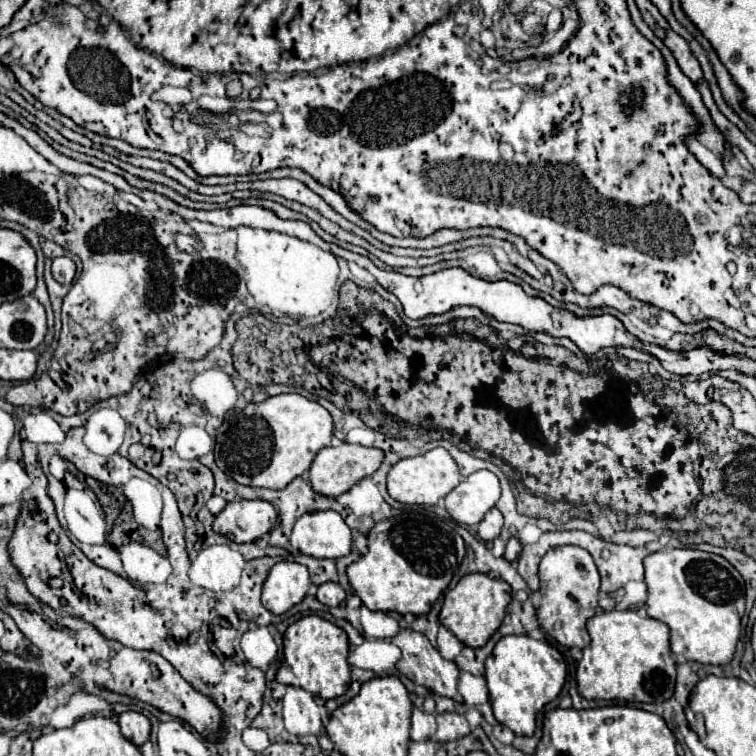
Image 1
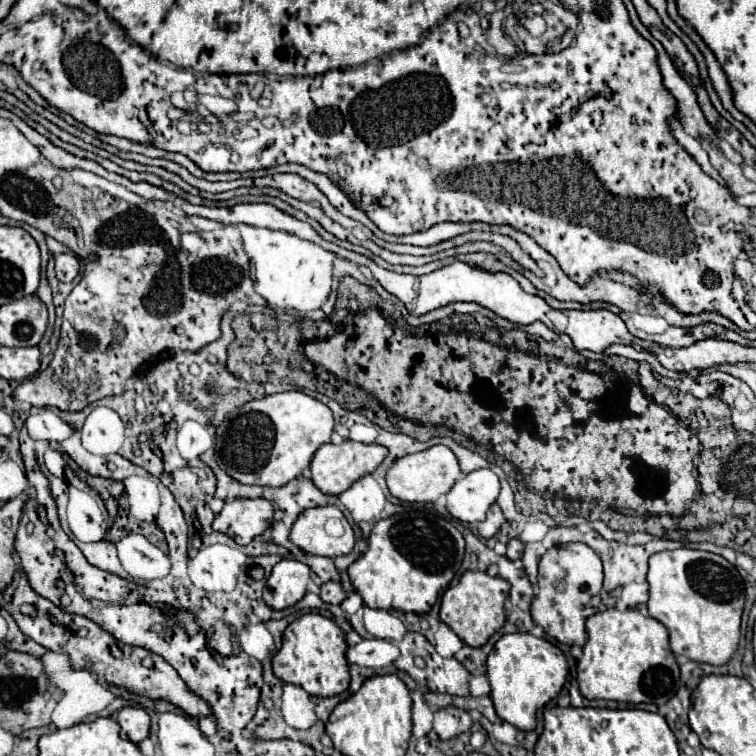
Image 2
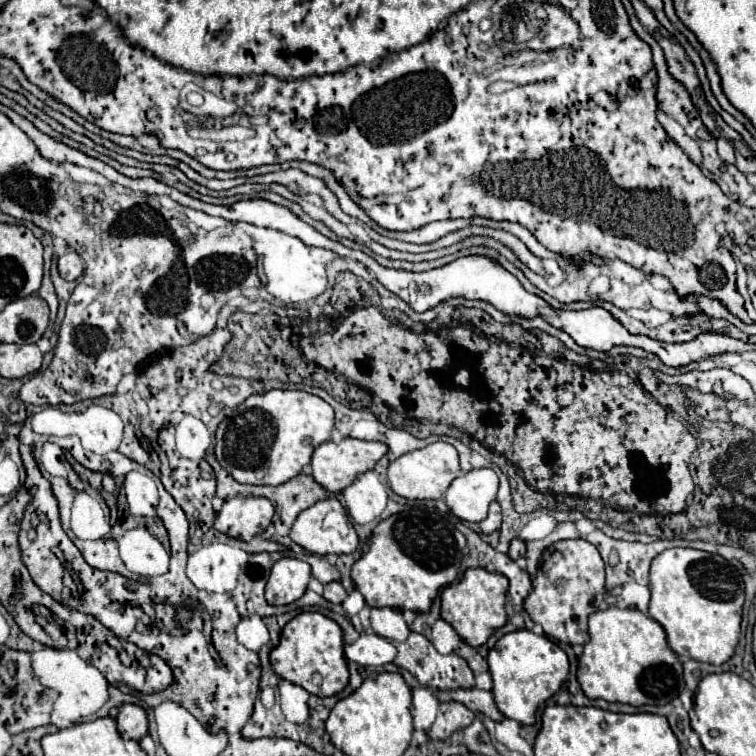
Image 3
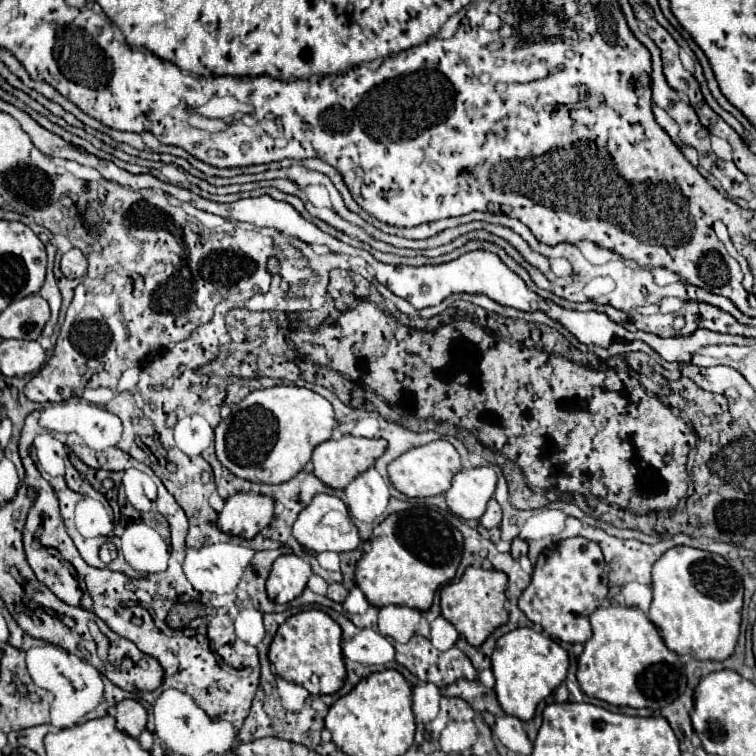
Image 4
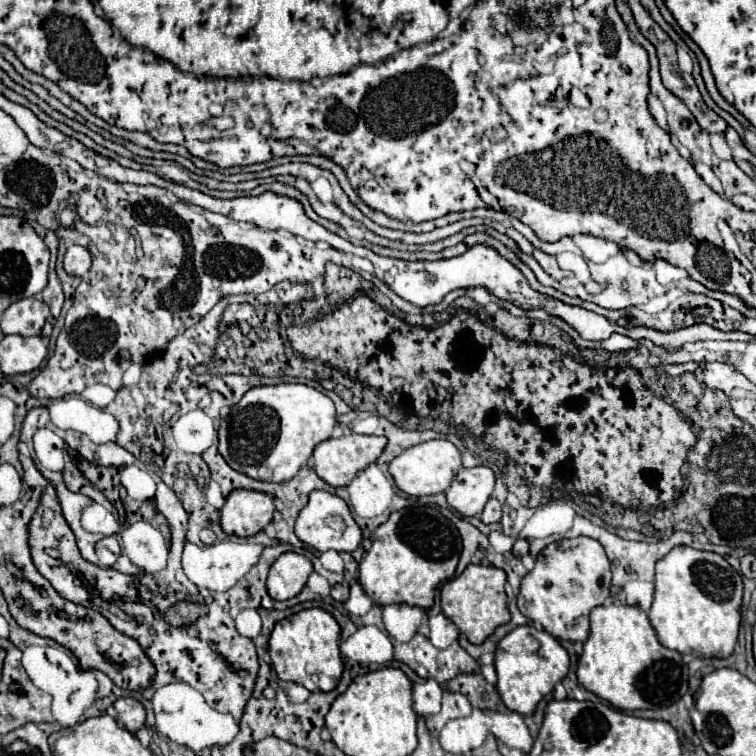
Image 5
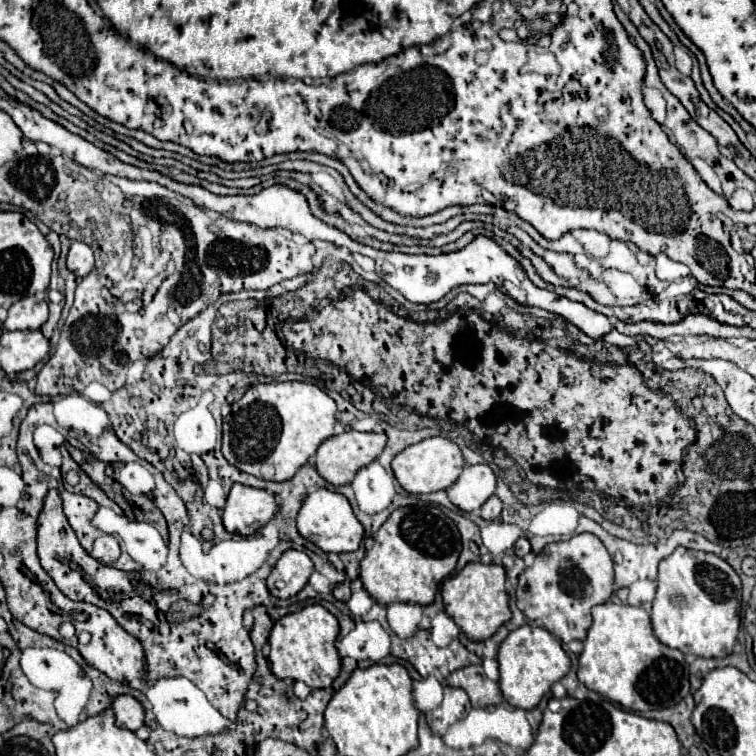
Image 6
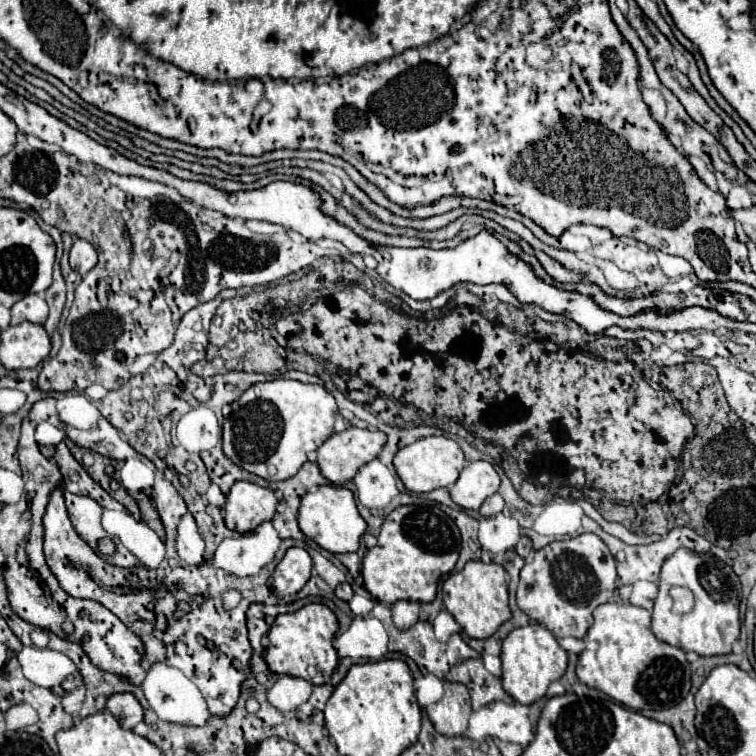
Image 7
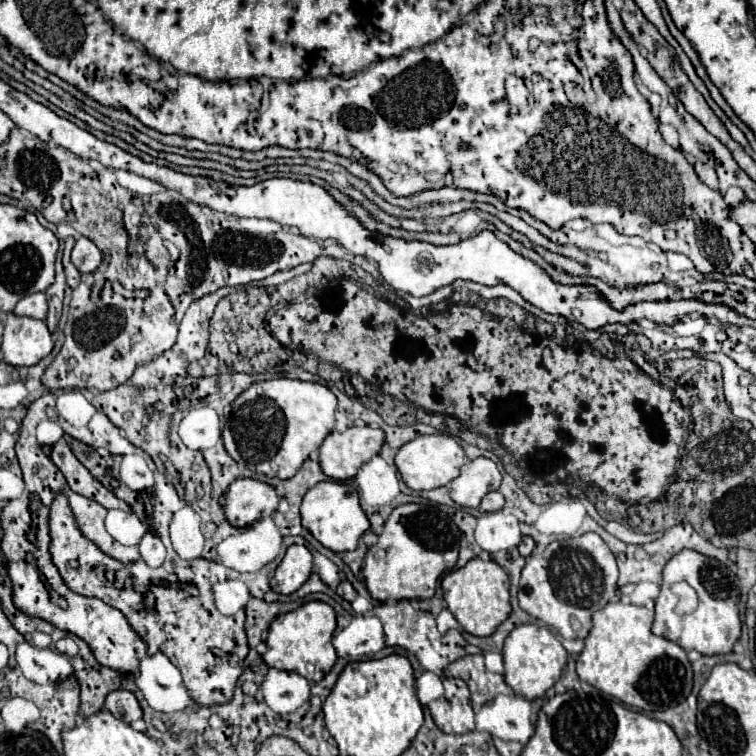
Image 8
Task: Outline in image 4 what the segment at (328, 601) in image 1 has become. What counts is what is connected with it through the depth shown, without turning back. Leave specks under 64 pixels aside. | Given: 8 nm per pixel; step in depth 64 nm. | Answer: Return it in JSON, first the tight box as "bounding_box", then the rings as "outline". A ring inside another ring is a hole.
{"bounding_box":[328,584,348,602],"outline":[[[330,584],[328,586],[328,598],[334,602],[344,602],[348,596],[348,590],[342,584]]]}

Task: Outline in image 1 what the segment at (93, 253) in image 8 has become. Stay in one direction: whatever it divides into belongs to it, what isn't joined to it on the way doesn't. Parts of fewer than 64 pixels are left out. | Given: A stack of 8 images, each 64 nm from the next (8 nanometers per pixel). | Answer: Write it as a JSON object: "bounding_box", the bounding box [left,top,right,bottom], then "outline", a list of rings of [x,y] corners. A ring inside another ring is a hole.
{"bounding_box":[52,256,76,286],"outline":[[[68,256],[54,258],[52,260],[52,274],[54,274],[54,278],[60,284],[70,286],[74,282],[74,276],[76,276],[76,264],[74,264],[74,260],[68,258]]]}

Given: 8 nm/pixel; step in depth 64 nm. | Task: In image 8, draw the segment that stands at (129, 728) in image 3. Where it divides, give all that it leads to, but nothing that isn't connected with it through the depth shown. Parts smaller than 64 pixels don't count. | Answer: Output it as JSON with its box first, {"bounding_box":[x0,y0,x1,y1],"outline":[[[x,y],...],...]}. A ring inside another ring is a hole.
{"bounding_box":[104,688,142,722],"outline":[[[120,688],[118,692],[110,692],[110,696],[106,696],[106,704],[104,704],[116,718],[124,720],[124,722],[134,722],[138,718],[142,718],[142,708],[134,696],[134,692]]]}

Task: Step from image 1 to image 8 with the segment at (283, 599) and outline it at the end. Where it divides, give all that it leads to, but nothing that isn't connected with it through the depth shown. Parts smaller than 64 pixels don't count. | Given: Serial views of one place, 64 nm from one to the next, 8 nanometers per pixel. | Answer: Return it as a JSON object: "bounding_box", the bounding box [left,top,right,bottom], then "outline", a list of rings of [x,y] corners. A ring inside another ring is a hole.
{"bounding_box":[270,544,312,594],"outline":[[[292,544],[286,550],[286,556],[278,564],[274,578],[270,582],[274,592],[292,594],[296,592],[312,574],[312,554],[306,546]]]}

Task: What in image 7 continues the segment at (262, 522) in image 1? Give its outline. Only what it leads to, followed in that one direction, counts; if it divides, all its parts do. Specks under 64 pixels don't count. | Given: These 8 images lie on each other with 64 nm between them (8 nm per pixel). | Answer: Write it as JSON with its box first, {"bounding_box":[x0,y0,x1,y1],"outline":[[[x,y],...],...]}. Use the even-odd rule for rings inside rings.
{"bounding_box":[224,482,278,532],"outline":[[[234,482],[226,496],[224,520],[230,530],[250,532],[260,522],[272,520],[278,500],[270,488],[262,488],[254,482]]]}

